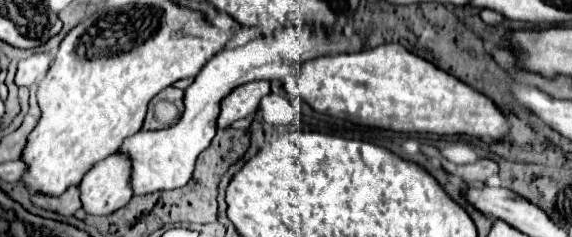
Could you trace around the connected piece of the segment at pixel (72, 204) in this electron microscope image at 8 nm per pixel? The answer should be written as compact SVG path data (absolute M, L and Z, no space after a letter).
M70 187L66 193L62 193L60 197L46 197L46 195L38 195L34 193L32 195L32 203L36 207L42 207L46 211L54 211L58 215L64 215L64 217L70 217L74 215L78 209L80 209L80 197L78 197L78 187Z

